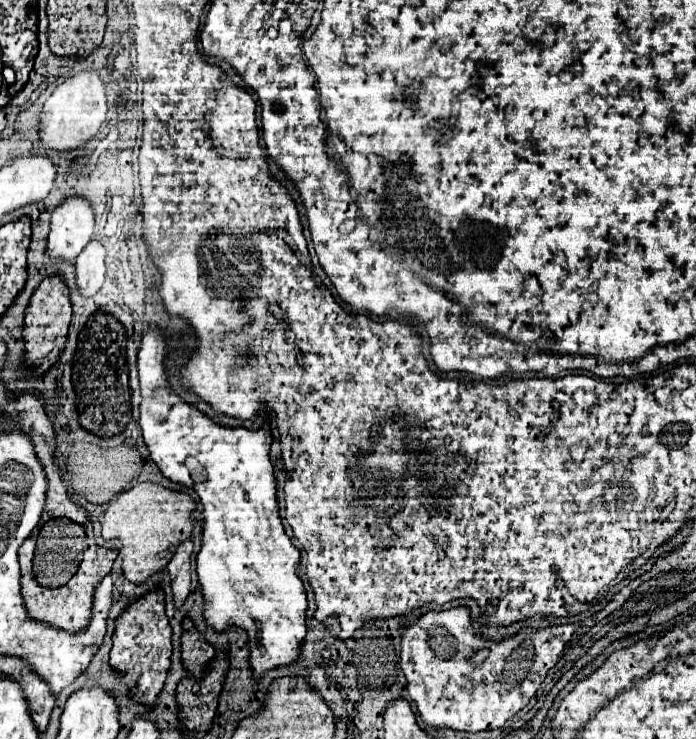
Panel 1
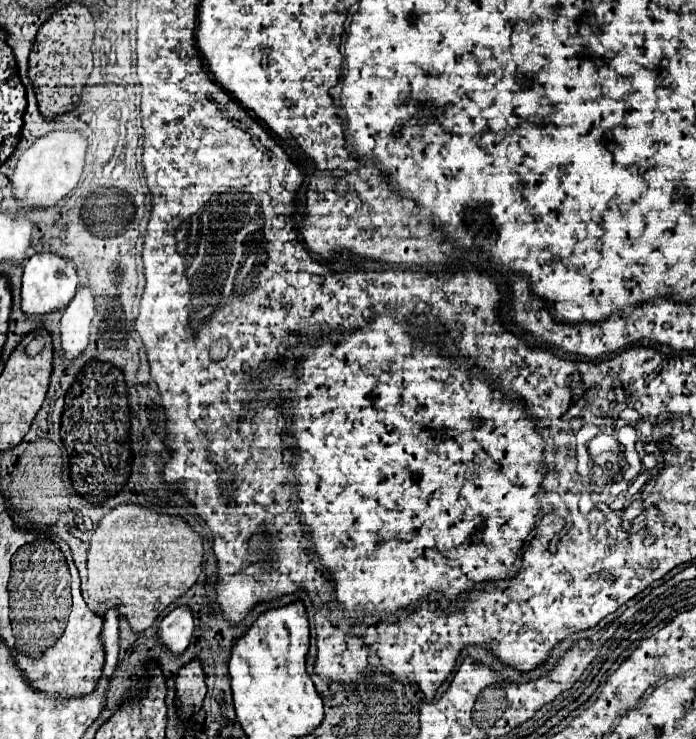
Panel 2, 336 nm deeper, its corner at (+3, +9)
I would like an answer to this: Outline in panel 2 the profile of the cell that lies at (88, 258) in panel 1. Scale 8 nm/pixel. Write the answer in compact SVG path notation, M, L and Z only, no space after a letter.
M78 288L72 304L68 304L68 308L62 312L60 340L62 340L64 364L72 364L72 360L76 360L86 350L94 312L96 312L96 304L92 290Z

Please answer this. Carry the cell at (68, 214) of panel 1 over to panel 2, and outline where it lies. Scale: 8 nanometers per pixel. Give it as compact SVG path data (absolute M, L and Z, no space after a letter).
M34 254L24 266L22 276L22 310L28 318L64 310L78 288L78 276L70 260L60 258L58 254Z

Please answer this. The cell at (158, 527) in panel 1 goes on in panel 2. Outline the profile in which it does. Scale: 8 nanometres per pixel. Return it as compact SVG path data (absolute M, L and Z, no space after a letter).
M122 504L110 510L96 528L86 566L80 568L80 580L90 602L118 608L132 632L144 632L198 580L200 570L202 538L182 518Z

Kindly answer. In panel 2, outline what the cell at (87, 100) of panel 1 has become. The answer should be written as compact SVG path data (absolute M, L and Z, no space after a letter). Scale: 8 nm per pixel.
M58 130L38 138L20 158L12 176L12 196L18 200L18 210L58 206L78 184L84 168L86 140L72 130Z

